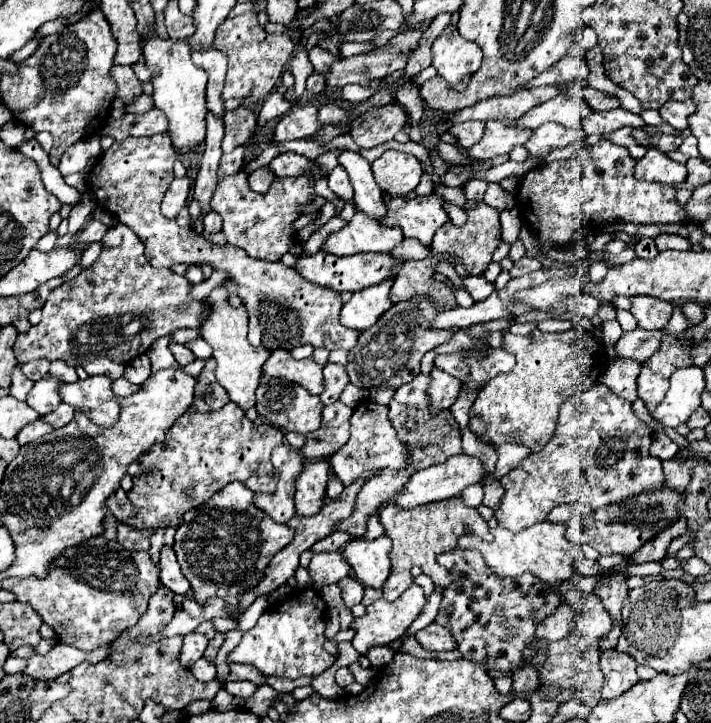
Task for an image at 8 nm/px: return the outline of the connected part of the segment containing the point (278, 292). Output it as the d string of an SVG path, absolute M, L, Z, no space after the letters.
M168 133L154 137L128 137L102 153L98 163L88 173L88 191L104 211L112 213L140 237L140 241L146 245L146 259L152 263L152 267L210 263L214 271L226 271L228 281L236 283L240 299L244 299L250 319L248 341L254 347L266 347L270 351L290 351L300 345L324 347L328 351L352 349L360 337L360 331L340 325L338 315L342 299L338 291L308 283L280 261L270 263L252 259L244 249L232 245L218 247L206 241L202 235L192 233L188 227L178 227L174 219L166 219L160 213L162 197L168 183L174 179L174 161L176 151Z

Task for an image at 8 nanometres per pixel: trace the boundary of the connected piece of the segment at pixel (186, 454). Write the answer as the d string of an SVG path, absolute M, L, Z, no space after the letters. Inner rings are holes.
M228 403L224 409L212 415L200 415L188 409L164 435L162 443L156 443L148 455L142 455L138 463L148 469L144 475L136 475L128 499L136 505L136 515L126 525L140 531L152 531L166 527L178 527L184 521L184 513L204 505L216 491L224 489L232 481L244 483L254 493L274 493L278 475L270 463L272 451L284 443L284 433L268 423L254 427L246 419L244 411L236 403Z

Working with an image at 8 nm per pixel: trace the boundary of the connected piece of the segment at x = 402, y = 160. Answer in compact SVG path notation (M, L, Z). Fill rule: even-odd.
M386 151L380 159L372 161L374 179L384 193L406 195L420 183L422 165L414 155L400 151Z

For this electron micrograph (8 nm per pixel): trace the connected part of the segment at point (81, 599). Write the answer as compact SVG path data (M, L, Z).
M92 537L88 539L88 543L72 547L60 559L56 559L54 567L44 579L12 577L4 581L4 589L16 593L18 601L30 603L34 611L44 619L44 623L58 633L60 643L72 645L82 651L94 651L118 639L124 629L132 627L144 615L144 611L148 609L150 595L158 587L158 575L160 575L160 567L150 561L148 553L144 551L130 553L124 547L120 547L118 541L108 543L104 537Z

